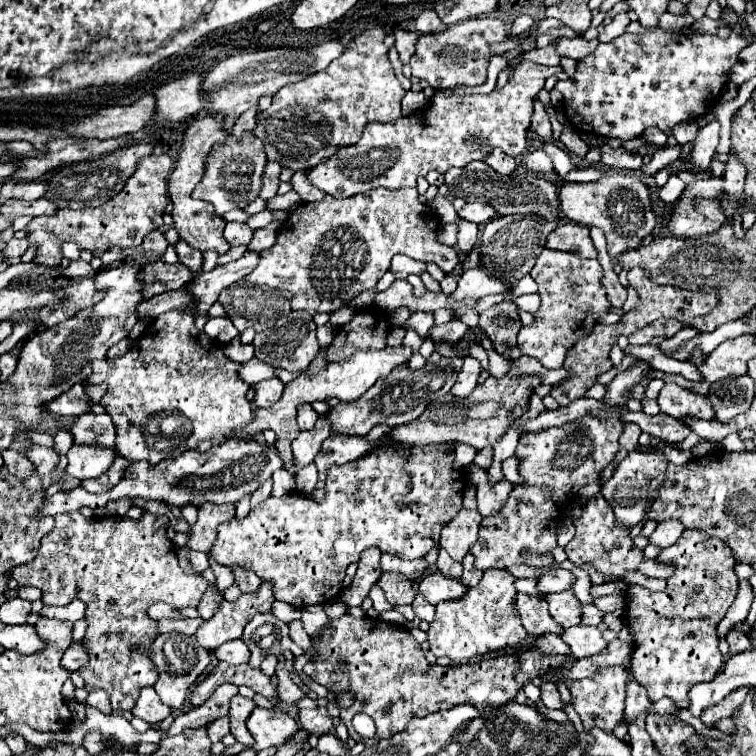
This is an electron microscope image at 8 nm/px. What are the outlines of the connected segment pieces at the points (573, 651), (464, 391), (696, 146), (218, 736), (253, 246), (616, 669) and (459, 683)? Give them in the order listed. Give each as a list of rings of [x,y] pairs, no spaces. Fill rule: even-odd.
[[[574,626],[564,630],[562,640],[570,646],[570,656],[580,660],[580,658],[590,658],[594,654],[600,654],[606,648],[606,640],[602,638],[602,632],[594,626]]]
[[[464,358],[462,372],[458,374],[456,384],[450,388],[450,394],[456,396],[456,398],[460,398],[460,400],[468,398],[470,392],[474,390],[474,386],[476,386],[478,374],[480,374],[480,362],[474,360],[474,358]]]
[[[714,120],[708,126],[700,128],[694,142],[692,142],[692,152],[688,160],[676,160],[670,164],[670,170],[682,172],[682,170],[690,170],[686,166],[694,166],[694,172],[708,172],[710,170],[710,160],[716,152],[718,146],[718,136],[720,134],[720,124]]]
[[[224,716],[224,718],[218,718],[216,722],[210,722],[208,726],[206,726],[206,730],[208,730],[208,738],[212,740],[212,742],[220,742],[222,740],[222,736],[226,736],[230,730],[228,730],[228,718]]]
[[[270,222],[268,226],[256,230],[254,236],[252,236],[252,242],[248,244],[248,248],[250,248],[250,250],[256,250],[256,252],[270,248],[270,246],[276,242],[278,230],[280,230],[280,224],[278,224],[278,222]]]
[[[606,666],[598,672],[594,672],[590,678],[572,682],[568,688],[570,688],[570,694],[572,694],[572,706],[578,712],[585,730],[598,727],[609,733],[624,718],[626,670],[622,666]]]
[[[346,614],[346,616],[338,618],[338,620],[330,620],[330,624],[328,624],[328,628],[326,628],[326,630],[322,630],[322,632],[318,632],[318,634],[310,636],[310,638],[312,638],[314,650],[316,650],[316,652],[312,654],[312,662],[316,664],[316,672],[314,672],[310,678],[312,678],[312,680],[316,680],[318,684],[326,686],[326,688],[336,690],[338,694],[340,694],[340,692],[344,692],[344,690],[352,690],[352,692],[356,692],[356,702],[354,702],[354,706],[352,706],[352,708],[348,708],[348,710],[342,710],[342,712],[340,712],[340,720],[348,726],[350,736],[352,736],[356,742],[364,742],[366,746],[372,746],[372,742],[376,742],[376,736],[378,736],[378,738],[388,738],[388,734],[392,734],[392,730],[402,730],[402,728],[410,722],[410,716],[426,716],[426,714],[432,714],[432,712],[444,710],[444,708],[452,708],[452,706],[456,706],[456,704],[464,704],[464,702],[470,702],[470,704],[474,704],[474,702],[476,702],[476,706],[502,706],[504,702],[514,700],[514,696],[518,694],[518,690],[520,690],[526,682],[530,682],[530,678],[532,678],[532,676],[542,676],[542,674],[548,674],[548,672],[552,672],[552,670],[558,670],[558,668],[566,666],[566,662],[568,662],[568,660],[566,660],[566,656],[560,656],[560,654],[550,654],[550,656],[546,656],[546,654],[542,654],[536,646],[528,646],[528,648],[526,648],[526,650],[522,650],[522,652],[516,652],[516,654],[504,654],[504,656],[496,656],[496,658],[482,660],[482,662],[460,664],[460,666],[454,666],[454,664],[450,664],[450,666],[438,666],[438,664],[430,664],[430,662],[424,658],[422,648],[420,648],[420,646],[418,646],[418,642],[412,638],[412,634],[410,634],[410,630],[408,630],[406,626],[400,626],[400,624],[386,624],[386,622],[382,622],[382,620],[368,618],[368,616],[364,616],[364,618],[354,618],[354,616],[350,616],[350,614]],[[342,662],[348,666],[348,670],[346,670],[346,672],[342,672],[342,670],[340,670],[340,664],[342,664]],[[358,712],[364,712],[364,714],[368,714],[370,718],[374,718],[374,722],[376,722],[376,736],[374,736],[374,738],[362,738],[362,736],[354,730],[354,726],[352,726],[352,718],[354,718],[354,714],[358,714]]]

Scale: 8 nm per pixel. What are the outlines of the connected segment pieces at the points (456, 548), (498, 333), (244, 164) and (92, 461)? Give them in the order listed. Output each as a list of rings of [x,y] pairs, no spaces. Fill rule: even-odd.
[[[470,486],[464,492],[464,506],[458,512],[458,516],[446,524],[442,528],[442,536],[440,536],[440,546],[450,554],[450,558],[454,560],[462,560],[470,546],[476,542],[478,538],[478,526],[482,522],[482,516],[476,510],[476,500],[474,500],[474,486]]]
[[[512,300],[500,302],[480,314],[480,326],[486,330],[494,350],[510,360],[510,350],[516,346],[516,334],[522,328],[518,308]]]
[[[244,132],[242,138],[234,138],[232,134],[228,134],[228,138],[216,144],[208,154],[206,172],[194,188],[194,198],[208,200],[216,208],[218,216],[236,206],[248,206],[248,202],[254,200],[260,192],[264,166],[266,166],[266,154],[260,138],[256,138],[254,132]]]
[[[74,444],[68,450],[68,466],[66,472],[72,478],[88,480],[98,478],[102,472],[106,472],[116,458],[116,452],[106,446],[94,446],[94,444]]]

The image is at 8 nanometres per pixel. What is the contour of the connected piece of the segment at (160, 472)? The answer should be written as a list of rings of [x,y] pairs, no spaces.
[[[232,436],[224,442],[214,444],[208,452],[196,452],[186,450],[178,458],[166,458],[156,466],[150,466],[148,462],[136,462],[128,466],[124,472],[124,478],[106,492],[88,492],[82,486],[70,494],[56,492],[50,496],[42,508],[42,514],[56,516],[60,512],[76,512],[82,508],[98,510],[106,506],[110,500],[120,500],[124,494],[128,496],[142,496],[146,500],[158,500],[158,502],[170,502],[178,508],[192,502],[196,506],[204,502],[216,502],[216,504],[228,504],[238,502],[246,494],[252,494],[264,480],[268,480],[278,468],[284,466],[284,460],[280,458],[274,444],[262,444],[258,440],[242,440],[238,436]]]

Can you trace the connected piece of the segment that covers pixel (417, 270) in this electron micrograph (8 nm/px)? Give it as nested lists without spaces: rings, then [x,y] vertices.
[[[396,256],[396,258],[392,258],[390,268],[392,268],[396,280],[406,280],[410,274],[420,276],[426,270],[426,264],[414,260],[414,258],[408,258],[408,256]]]

